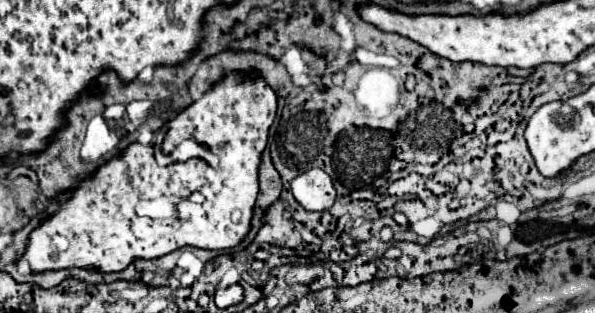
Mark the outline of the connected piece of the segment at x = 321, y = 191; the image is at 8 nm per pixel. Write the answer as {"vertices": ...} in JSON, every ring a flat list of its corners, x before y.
{"vertices":[[311,168,305,174,299,174,291,182,291,192,305,210,323,212,323,210,329,210,335,202,332,178,317,168]]}

